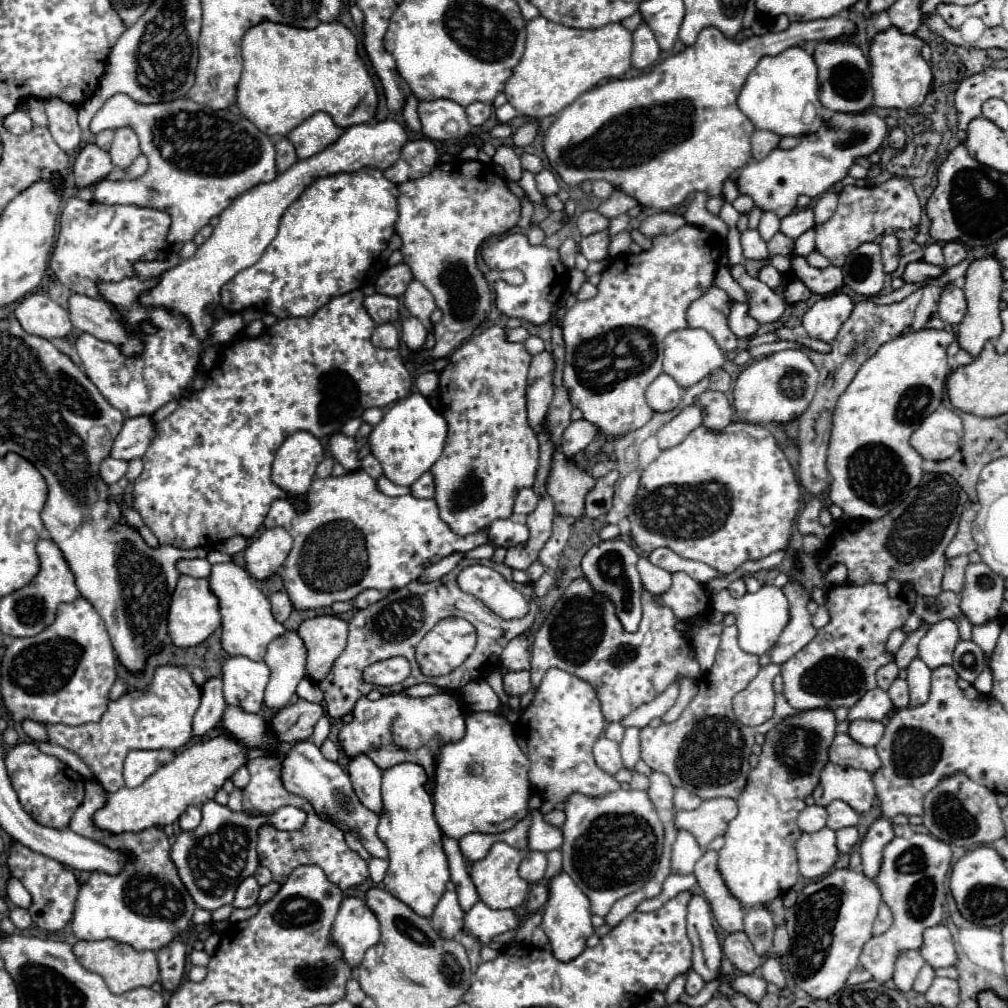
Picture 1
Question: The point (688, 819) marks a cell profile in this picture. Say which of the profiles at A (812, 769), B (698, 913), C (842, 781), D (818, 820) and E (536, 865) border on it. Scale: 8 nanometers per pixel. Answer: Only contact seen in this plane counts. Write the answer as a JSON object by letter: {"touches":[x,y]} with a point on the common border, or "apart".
{"A":{"touches":[733,818]},"B":"apart","C":"apart","D":"apart","E":"apart"}

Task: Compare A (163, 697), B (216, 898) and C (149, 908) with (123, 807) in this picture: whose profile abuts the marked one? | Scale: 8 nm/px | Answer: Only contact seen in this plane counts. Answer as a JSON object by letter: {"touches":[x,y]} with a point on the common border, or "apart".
{"A":{"touches":[115,790]},"B":{"touches":[206,800]},"C":{"touches":[120,834]}}

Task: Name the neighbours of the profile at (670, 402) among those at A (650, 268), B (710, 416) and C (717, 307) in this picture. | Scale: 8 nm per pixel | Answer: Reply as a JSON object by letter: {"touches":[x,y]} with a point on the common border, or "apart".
{"A":{"touches":[645,396]},"B":"apart","C":"apart"}

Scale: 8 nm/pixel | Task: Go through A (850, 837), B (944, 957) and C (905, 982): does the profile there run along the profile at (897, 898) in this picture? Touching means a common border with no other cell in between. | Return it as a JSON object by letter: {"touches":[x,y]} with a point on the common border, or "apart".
{"A":"apart","B":{"touches":[923,935]},"C":{"touches":[896,961]}}

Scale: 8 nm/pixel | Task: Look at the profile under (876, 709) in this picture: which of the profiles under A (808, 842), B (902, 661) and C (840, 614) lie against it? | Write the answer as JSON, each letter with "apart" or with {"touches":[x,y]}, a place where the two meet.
{"A":"apart","B":"apart","C":{"touches":[863,696]}}

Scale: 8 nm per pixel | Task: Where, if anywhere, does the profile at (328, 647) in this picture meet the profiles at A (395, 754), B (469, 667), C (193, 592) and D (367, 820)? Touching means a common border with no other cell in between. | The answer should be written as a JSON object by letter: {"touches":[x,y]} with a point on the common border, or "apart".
{"A":"apart","B":{"touches":[339,654]},"C":"apart","D":"apart"}

